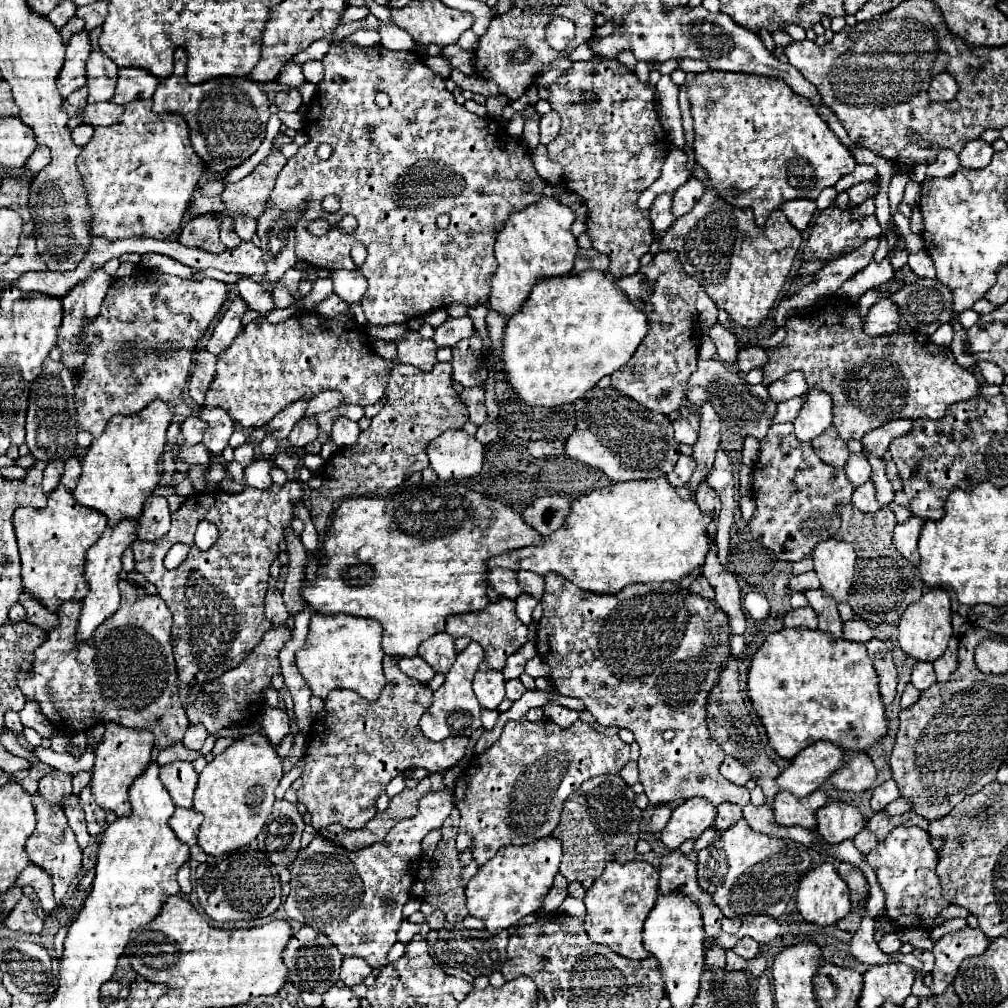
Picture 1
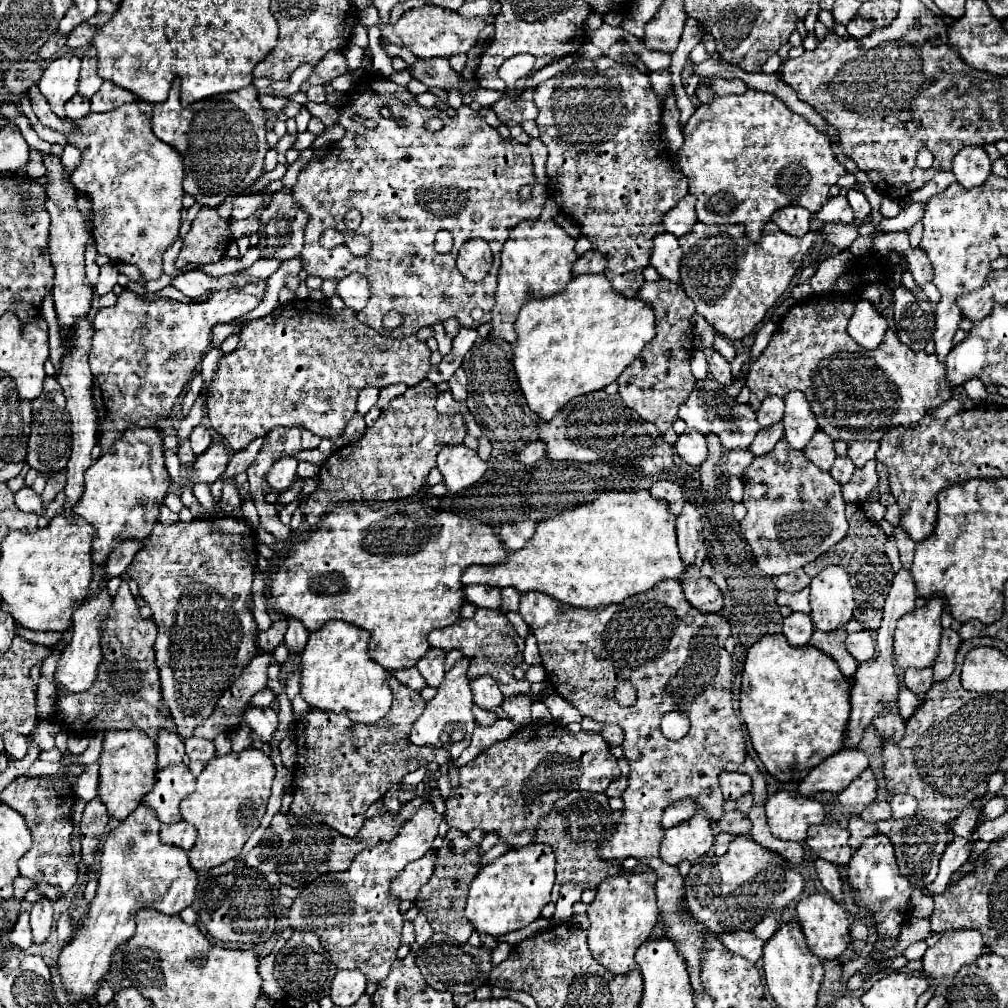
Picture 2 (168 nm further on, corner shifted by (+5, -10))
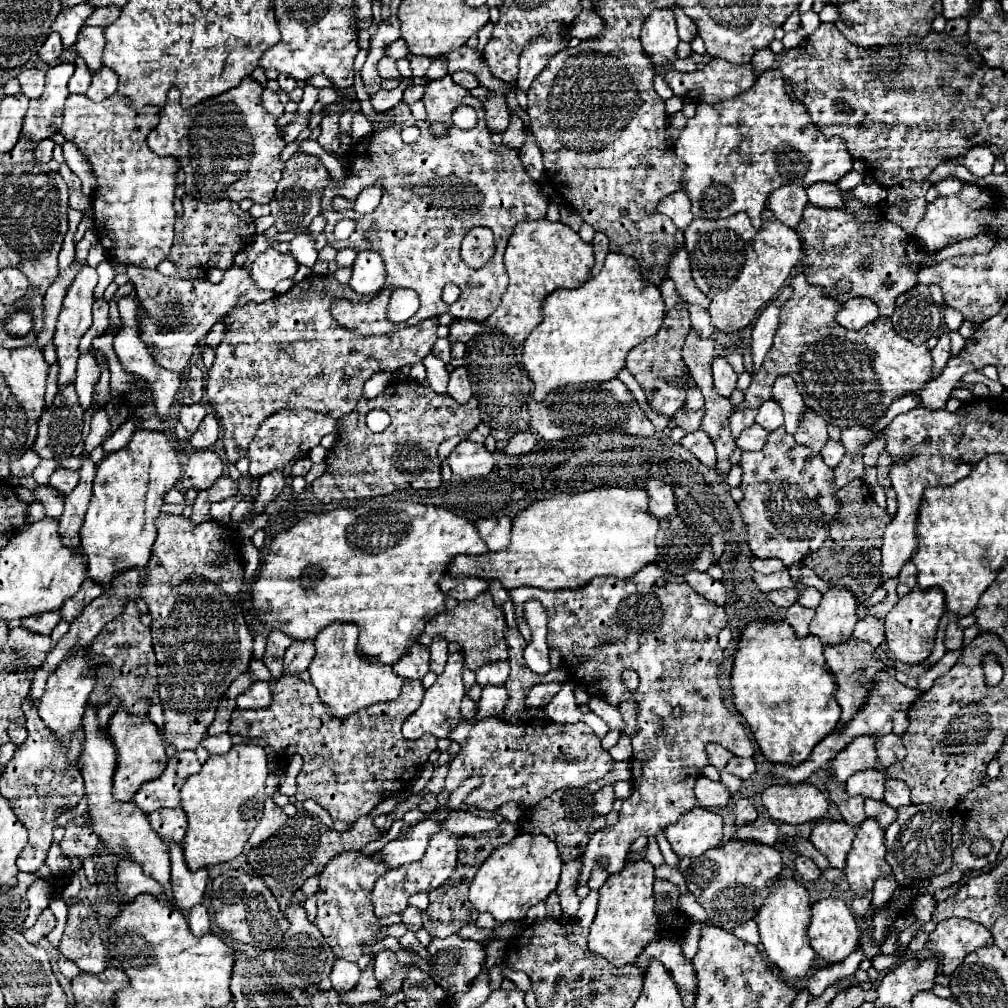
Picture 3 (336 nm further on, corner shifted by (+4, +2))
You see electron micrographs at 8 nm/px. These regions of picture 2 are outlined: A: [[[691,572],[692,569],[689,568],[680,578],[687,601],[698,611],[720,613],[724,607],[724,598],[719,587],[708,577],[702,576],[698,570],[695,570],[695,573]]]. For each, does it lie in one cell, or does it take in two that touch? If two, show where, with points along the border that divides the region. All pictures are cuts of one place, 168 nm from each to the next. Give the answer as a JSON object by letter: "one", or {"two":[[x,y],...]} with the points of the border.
{"A":"one"}

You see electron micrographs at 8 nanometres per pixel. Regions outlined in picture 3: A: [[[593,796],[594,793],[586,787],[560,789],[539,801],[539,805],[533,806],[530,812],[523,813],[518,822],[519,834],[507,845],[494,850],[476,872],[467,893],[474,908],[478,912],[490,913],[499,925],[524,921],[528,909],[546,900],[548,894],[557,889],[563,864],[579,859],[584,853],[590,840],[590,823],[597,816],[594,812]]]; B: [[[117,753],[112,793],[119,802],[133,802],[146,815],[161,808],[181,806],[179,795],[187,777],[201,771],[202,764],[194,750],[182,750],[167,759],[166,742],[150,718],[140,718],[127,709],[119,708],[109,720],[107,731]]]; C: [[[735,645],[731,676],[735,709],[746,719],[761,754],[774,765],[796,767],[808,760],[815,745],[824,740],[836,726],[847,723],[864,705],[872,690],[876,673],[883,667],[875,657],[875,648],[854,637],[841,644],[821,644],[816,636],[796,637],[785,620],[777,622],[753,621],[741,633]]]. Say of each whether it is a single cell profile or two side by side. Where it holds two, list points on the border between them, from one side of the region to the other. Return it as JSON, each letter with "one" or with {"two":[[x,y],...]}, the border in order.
{"A":{"two":[[520,831],[531,834],[545,834],[555,844],[563,863]]},"B":{"two":[[168,759],[158,776],[152,780],[146,780],[137,789],[133,795],[133,801]]},"C":{"two":[[824,645],[822,654],[835,681],[834,696],[840,707],[840,722]]}}

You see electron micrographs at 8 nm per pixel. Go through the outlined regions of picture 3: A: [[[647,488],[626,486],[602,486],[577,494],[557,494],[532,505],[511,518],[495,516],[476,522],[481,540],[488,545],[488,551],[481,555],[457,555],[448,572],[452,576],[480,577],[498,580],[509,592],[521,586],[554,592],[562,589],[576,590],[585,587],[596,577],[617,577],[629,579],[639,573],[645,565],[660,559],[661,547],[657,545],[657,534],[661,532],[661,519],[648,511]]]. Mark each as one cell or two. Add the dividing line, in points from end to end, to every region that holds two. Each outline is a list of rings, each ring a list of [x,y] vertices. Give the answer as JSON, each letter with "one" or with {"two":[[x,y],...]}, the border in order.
{"A":{"two":[[513,518],[511,521],[510,539],[507,545],[499,550],[488,550]]}}

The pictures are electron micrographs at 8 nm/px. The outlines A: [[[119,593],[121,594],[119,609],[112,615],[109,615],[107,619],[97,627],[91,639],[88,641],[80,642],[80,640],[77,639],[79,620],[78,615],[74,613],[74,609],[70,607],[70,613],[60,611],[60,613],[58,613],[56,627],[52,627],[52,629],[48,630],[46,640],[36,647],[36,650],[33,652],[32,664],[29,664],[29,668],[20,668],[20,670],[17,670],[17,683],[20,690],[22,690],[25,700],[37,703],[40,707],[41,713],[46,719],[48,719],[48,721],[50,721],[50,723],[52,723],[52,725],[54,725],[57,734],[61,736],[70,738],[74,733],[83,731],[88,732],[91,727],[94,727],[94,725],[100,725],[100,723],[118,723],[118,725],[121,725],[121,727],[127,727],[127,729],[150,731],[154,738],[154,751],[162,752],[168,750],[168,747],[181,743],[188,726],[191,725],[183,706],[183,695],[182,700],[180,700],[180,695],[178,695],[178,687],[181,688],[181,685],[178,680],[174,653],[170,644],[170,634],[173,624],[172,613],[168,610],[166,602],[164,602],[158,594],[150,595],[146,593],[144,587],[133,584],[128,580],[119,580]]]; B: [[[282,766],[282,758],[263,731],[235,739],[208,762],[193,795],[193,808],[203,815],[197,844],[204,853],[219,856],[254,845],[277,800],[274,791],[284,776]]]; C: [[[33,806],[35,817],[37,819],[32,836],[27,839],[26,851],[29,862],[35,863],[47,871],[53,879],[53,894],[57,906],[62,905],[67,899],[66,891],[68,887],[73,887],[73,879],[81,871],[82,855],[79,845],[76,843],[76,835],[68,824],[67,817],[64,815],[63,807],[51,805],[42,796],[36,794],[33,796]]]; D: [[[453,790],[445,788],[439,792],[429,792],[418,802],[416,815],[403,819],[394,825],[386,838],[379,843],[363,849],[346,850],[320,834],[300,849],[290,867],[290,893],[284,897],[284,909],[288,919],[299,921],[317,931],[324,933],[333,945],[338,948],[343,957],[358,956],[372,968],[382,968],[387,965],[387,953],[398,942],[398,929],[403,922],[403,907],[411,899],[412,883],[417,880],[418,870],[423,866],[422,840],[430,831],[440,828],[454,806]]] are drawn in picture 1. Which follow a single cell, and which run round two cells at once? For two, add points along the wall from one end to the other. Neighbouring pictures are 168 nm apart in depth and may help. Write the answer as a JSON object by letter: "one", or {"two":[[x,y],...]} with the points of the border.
{"A":"one","B":"one","C":"one","D":"one"}

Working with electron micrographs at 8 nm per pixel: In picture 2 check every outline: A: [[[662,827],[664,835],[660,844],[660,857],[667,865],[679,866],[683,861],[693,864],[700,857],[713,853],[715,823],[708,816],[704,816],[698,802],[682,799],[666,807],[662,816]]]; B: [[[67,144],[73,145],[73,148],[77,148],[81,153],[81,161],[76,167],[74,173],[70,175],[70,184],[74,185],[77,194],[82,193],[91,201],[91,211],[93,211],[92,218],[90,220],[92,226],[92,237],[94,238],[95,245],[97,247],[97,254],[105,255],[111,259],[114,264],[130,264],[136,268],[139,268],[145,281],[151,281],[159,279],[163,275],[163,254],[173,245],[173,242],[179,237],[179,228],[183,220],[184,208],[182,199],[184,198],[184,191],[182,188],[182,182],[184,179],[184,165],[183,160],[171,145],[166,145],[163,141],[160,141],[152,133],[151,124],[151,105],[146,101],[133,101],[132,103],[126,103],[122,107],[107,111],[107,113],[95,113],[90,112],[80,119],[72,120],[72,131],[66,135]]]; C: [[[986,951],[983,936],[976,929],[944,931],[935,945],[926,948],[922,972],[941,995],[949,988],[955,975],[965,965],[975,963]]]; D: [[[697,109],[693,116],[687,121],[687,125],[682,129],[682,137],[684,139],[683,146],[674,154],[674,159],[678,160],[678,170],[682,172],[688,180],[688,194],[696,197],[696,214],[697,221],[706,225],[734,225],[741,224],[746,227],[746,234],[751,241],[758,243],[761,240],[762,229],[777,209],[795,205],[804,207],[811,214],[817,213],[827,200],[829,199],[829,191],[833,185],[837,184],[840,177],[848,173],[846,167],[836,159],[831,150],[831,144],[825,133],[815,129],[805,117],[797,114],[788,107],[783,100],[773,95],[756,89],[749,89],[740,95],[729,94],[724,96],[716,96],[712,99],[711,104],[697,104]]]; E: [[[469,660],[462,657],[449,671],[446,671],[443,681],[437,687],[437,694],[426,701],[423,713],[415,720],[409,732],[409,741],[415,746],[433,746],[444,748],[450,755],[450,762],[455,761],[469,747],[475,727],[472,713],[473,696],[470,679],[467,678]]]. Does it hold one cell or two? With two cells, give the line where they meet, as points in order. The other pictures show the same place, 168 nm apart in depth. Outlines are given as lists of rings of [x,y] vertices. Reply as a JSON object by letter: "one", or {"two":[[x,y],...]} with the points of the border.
{"A":{"two":[[699,811],[688,820],[679,822],[664,830]]},"B":"one","C":"one","D":"one","E":"one"}

